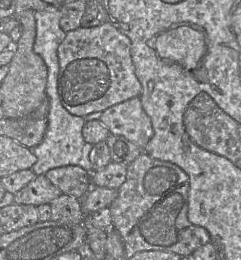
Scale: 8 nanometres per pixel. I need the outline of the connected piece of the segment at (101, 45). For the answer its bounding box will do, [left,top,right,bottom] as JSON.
[58,22,142,117]

